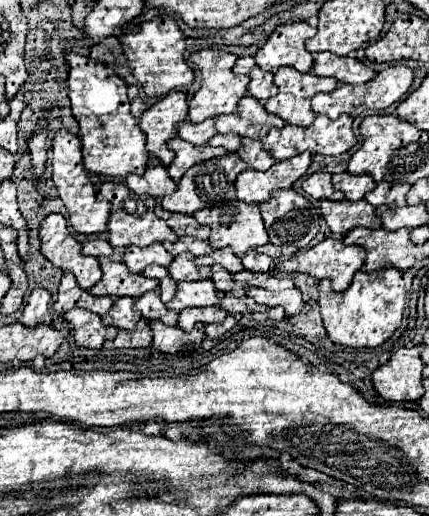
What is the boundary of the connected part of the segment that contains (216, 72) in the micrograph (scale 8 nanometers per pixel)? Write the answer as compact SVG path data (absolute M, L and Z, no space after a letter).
M198 50L190 56L190 60L200 68L202 72L202 86L190 100L190 122L202 122L206 118L214 118L218 114L232 114L238 108L238 102L246 96L246 86L250 84L250 76L246 74L234 74L232 66L238 60L236 54L224 52L224 50Z

